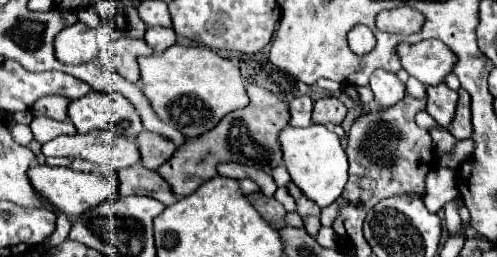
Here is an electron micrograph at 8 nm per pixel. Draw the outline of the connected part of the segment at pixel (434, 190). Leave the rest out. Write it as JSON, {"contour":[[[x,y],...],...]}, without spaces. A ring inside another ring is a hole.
{"contour":[[[434,169],[426,179],[424,203],[430,213],[438,213],[444,203],[452,201],[458,195],[456,173],[450,169]]]}

